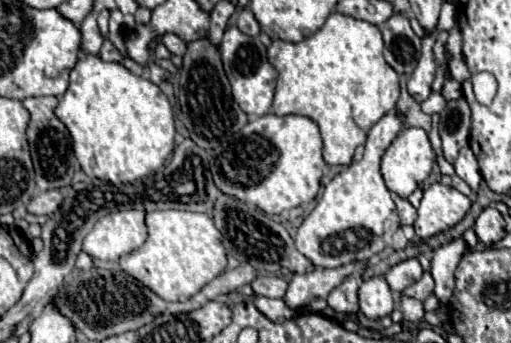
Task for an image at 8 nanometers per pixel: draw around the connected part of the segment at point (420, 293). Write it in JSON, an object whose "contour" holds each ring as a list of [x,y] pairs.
{"contour":[[[424,272],[422,278],[418,282],[414,282],[414,286],[408,286],[402,294],[416,298],[416,300],[426,300],[426,296],[434,290],[434,278],[430,272]]]}

